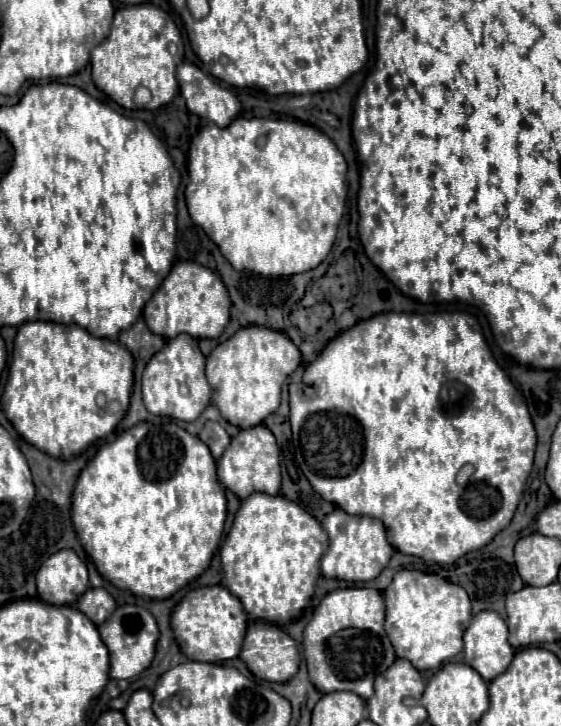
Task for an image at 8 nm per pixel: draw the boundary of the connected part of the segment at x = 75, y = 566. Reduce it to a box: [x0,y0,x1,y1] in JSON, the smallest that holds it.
[36,549,88,605]

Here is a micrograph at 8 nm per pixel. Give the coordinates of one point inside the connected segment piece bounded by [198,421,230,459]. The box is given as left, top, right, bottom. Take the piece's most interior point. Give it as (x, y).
(213, 434)

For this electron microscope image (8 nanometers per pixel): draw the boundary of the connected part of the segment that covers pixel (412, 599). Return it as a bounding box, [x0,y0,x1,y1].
[384,569,472,671]

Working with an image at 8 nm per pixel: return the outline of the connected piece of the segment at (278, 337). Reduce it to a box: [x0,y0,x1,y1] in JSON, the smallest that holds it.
[206,325,302,429]

